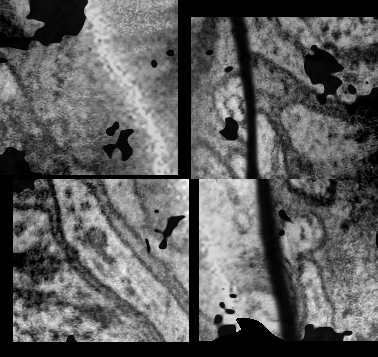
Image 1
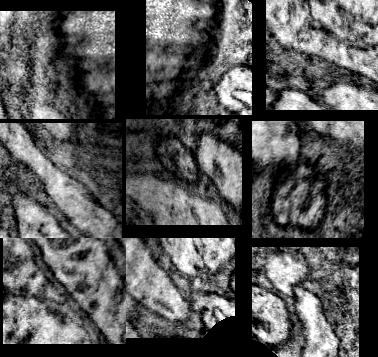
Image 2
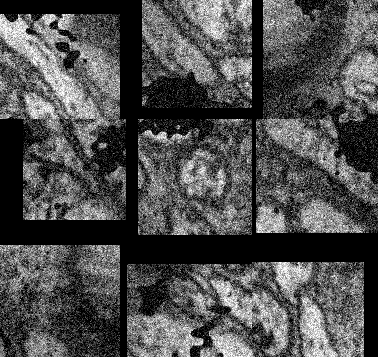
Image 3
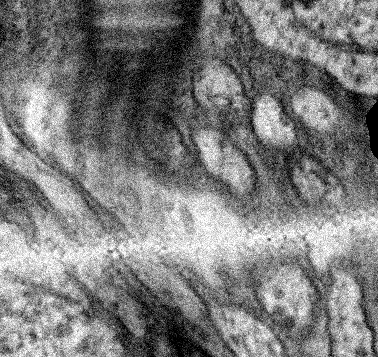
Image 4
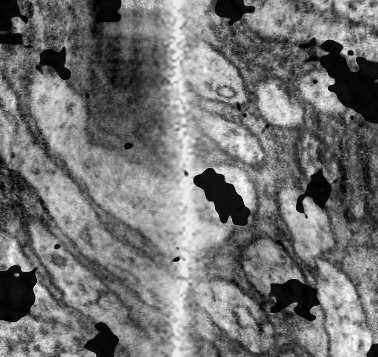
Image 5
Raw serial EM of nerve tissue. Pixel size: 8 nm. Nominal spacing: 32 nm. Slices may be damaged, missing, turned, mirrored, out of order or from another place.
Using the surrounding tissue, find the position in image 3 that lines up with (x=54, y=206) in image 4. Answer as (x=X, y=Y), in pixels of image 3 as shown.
(x=53, y=96)

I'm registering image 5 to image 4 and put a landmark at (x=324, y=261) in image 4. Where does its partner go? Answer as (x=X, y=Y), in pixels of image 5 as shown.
(x=310, y=257)

